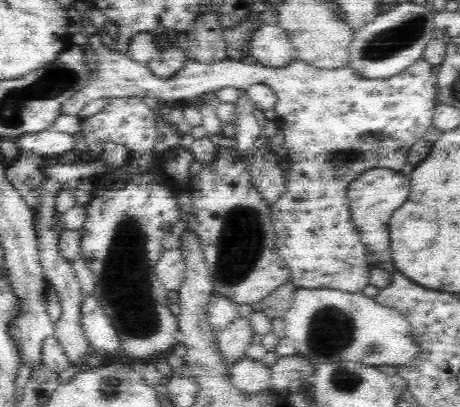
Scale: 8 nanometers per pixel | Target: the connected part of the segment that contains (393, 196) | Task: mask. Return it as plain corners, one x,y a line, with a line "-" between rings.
371,168
349,184
345,199
349,205
352,222
360,231
361,241
368,246
368,249
378,252
390,248
388,220
392,212
404,204
408,194
410,194
410,180
394,169

